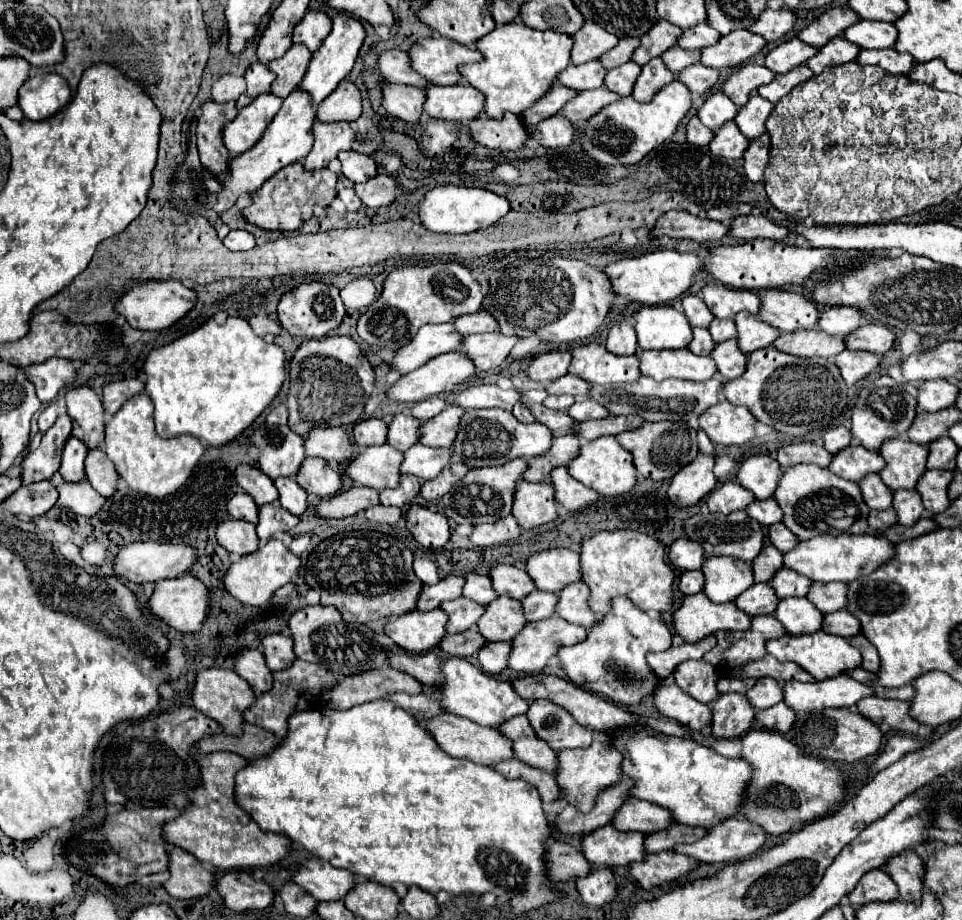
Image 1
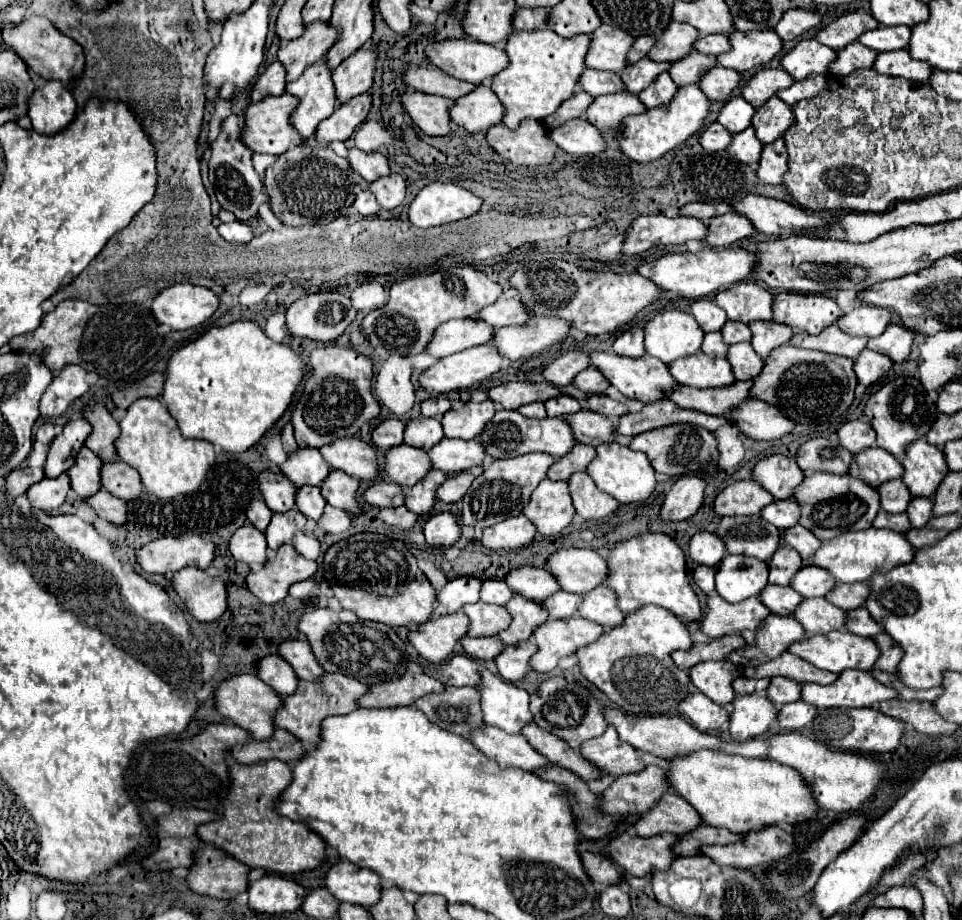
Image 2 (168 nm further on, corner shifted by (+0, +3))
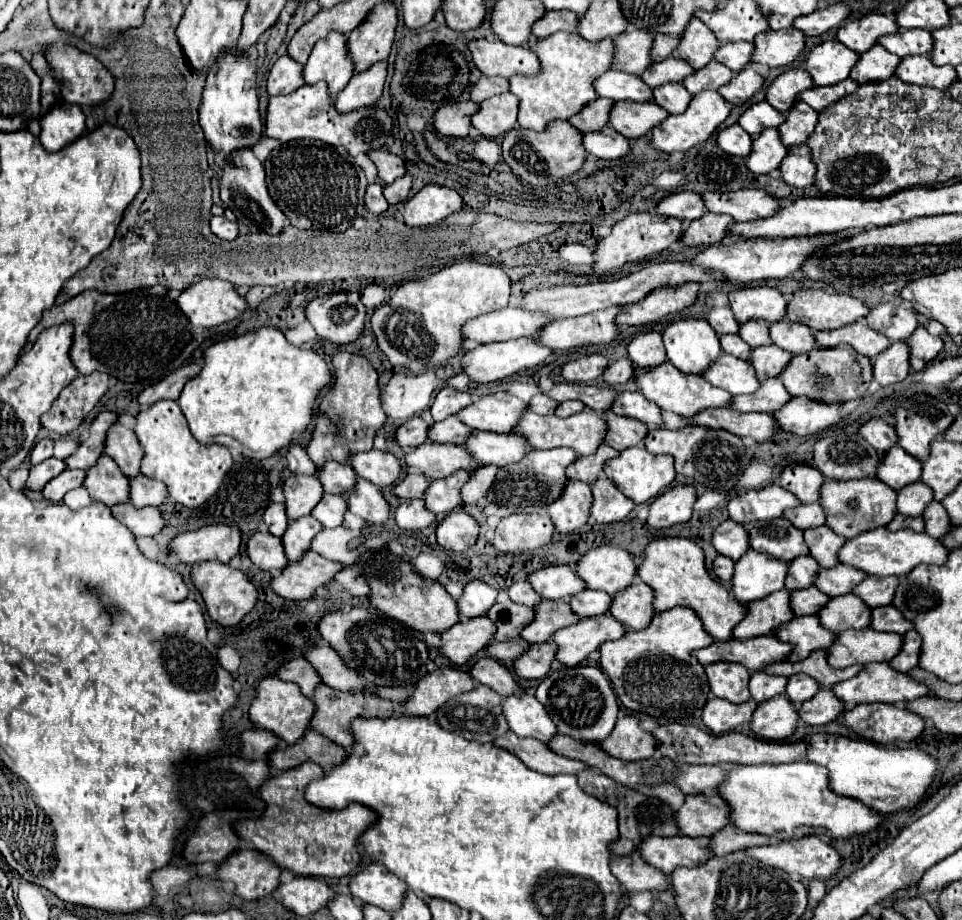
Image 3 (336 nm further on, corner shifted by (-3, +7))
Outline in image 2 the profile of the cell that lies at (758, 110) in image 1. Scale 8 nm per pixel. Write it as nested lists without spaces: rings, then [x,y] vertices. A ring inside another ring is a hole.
[[[771,96],[771,100],[767,100],[767,104],[763,104],[763,108],[755,110],[753,128],[755,128],[755,136],[763,144],[769,144],[769,142],[781,138],[783,132],[791,124],[793,124],[791,108],[785,102],[781,102],[777,96]]]

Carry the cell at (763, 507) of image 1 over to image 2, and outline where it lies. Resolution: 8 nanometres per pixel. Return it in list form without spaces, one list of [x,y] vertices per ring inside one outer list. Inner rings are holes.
[[[777,500],[775,504],[769,504],[761,512],[763,520],[775,524],[779,530],[791,528],[799,520],[799,504],[795,500]]]

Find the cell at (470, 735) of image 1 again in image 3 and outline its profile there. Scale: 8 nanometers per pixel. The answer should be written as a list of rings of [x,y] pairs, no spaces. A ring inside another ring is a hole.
[[[514,732],[500,736],[494,744],[514,752],[514,756],[518,756],[526,766],[530,766],[530,770],[536,770],[540,774],[548,774],[548,776],[576,774],[576,772],[582,772],[588,768],[586,764],[582,764],[578,760],[556,754],[552,748],[548,748],[540,740],[520,738],[520,736],[514,736]]]

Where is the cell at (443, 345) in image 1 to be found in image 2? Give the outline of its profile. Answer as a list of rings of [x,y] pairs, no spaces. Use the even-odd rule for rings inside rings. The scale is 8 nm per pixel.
[[[449,320],[435,330],[431,344],[427,344],[425,354],[443,358],[455,352],[461,352],[471,346],[487,344],[493,338],[493,328],[479,320]]]

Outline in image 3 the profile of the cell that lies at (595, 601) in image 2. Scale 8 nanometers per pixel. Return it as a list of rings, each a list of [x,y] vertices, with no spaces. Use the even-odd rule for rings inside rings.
[[[638,580],[622,594],[614,596],[610,614],[622,624],[626,624],[630,630],[642,630],[650,626],[650,620],[656,614],[652,600],[654,590],[648,584],[642,584],[642,580]]]

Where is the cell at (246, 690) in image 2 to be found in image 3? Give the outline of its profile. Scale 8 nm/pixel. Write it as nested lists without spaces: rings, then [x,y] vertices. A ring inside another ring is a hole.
[[[266,676],[260,680],[256,688],[256,698],[250,706],[250,720],[254,722],[254,726],[274,732],[286,744],[296,744],[310,730],[310,720],[314,714],[316,714],[314,702],[306,698],[296,684],[282,682],[276,676]]]

